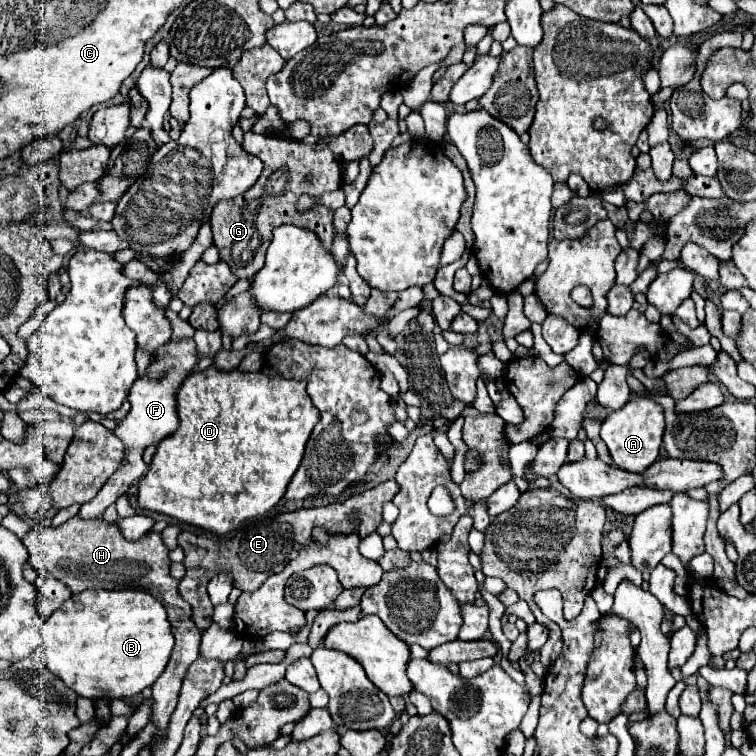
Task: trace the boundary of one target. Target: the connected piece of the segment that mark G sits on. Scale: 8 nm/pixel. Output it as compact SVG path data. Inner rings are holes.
M254 132L244 134L242 148L262 158L264 172L262 178L258 178L258 182L250 188L250 192L214 206L210 216L210 226L214 234L214 246L220 252L220 260L224 260L230 266L236 278L252 278L264 266L266 250L272 242L274 228L282 224L294 224L312 230L322 242L322 246L330 250L334 240L332 232L334 212L322 204L314 204L310 210L300 212L296 204L302 194L310 194L312 198L318 200L324 192L340 188L342 172L340 172L340 162L334 158L334 154L330 154L330 150L314 150L312 146L306 146L292 138L280 138L274 134L254 134ZM306 176L312 178L310 184L304 182Z

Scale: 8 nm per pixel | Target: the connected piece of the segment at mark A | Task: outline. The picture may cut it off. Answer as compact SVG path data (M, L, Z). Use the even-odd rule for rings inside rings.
M634 397L620 410L608 414L602 422L602 440L606 442L614 464L628 472L644 472L650 464L656 462L662 446L662 434L665 431L665 418L662 406L647 397Z

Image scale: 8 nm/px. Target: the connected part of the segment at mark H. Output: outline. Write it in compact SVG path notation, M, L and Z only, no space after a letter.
M78 516L70 518L58 528L52 526L34 526L30 534L22 540L28 554L30 564L34 568L40 568L46 574L52 574L54 578L68 584L68 588L76 594L86 588L108 588L108 590L146 590L154 598L162 602L162 606L168 612L168 620L172 624L172 632L176 638L170 662L166 670L160 674L160 678L152 684L154 692L154 716L152 722L158 724L156 740L162 738L170 714L176 708L178 692L182 686L182 680L186 676L188 666L198 658L200 648L200 634L198 628L192 622L192 608L188 602L184 602L178 594L178 580L174 580L168 574L170 558L168 550L162 544L160 534L150 532L138 542L126 542L122 538L122 532L116 524L106 524L102 518L96 520L82 520Z

